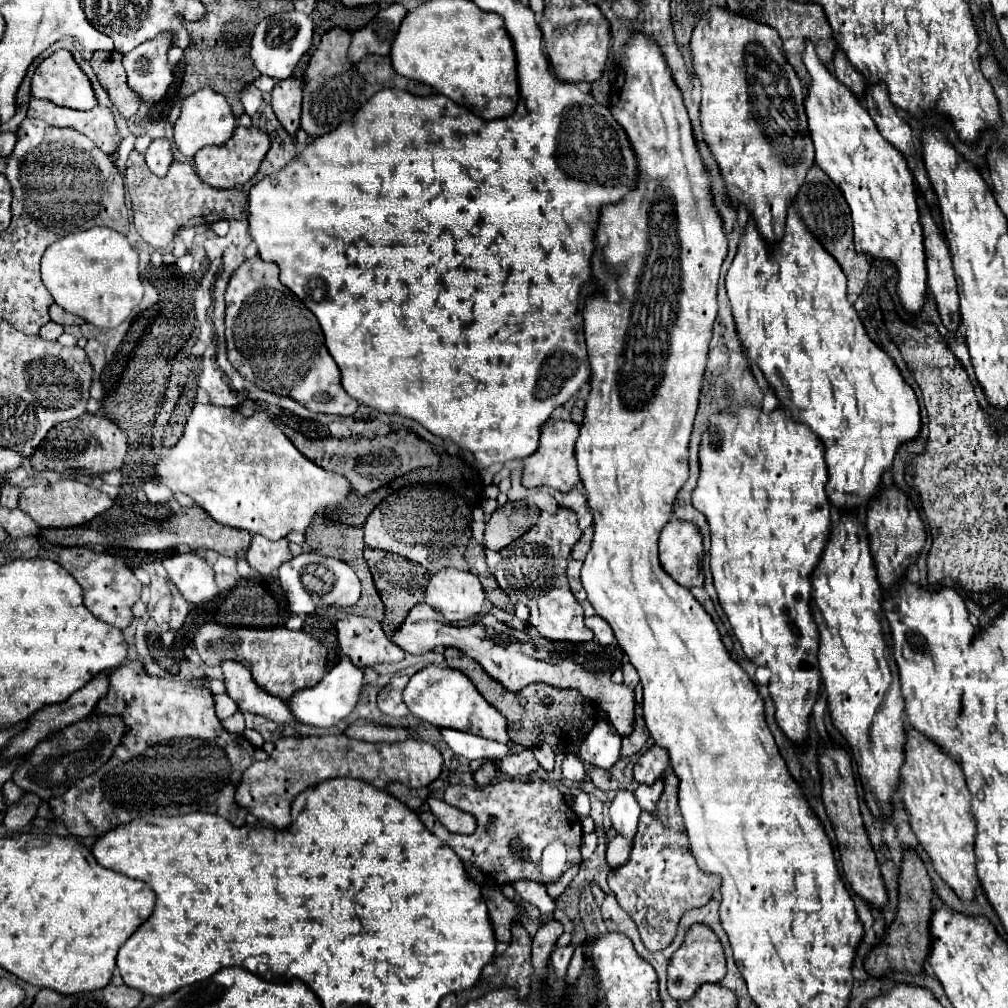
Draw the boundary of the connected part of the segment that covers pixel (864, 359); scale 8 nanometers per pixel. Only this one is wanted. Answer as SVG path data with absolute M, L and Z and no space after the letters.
M791 202L783 238L775 244L765 244L753 216L749 216L725 286L747 358L759 366L765 380L777 390L787 412L791 412L797 422L807 424L825 444L829 500L837 508L861 506L877 494L881 474L891 466L897 448L919 434L921 416L913 388L903 380L889 354L869 338L857 310L847 300L845 272L833 262L831 254L821 250L817 238L811 238Z

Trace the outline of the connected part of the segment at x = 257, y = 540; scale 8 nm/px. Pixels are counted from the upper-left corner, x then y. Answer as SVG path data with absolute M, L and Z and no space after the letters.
M255 534L251 538L251 546L249 546L245 558L251 564L251 568L255 568L259 574L267 576L291 558L291 552L289 552L287 544L289 542L285 538L281 538L277 542L271 542L269 538Z

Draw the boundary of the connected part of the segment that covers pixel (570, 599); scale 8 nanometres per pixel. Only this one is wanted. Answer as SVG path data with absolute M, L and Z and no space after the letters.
M559 508L555 516L543 512L539 522L527 534L523 534L499 552L501 560L493 570L499 588L503 586L503 592L507 594L505 586L509 586L509 596L513 594L515 600L523 602L529 608L529 624L541 636L551 640L593 640L593 632L583 624L583 608L571 594L565 576L569 552L579 538L581 530L577 526L577 516L573 510Z

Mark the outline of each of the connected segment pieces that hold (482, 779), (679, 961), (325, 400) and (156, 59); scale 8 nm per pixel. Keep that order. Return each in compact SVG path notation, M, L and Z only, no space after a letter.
M487 760L487 762L473 774L473 778L479 782L479 786L487 786L487 784L493 782L495 774L497 774L497 764L495 764L495 760Z
M699 924L691 926L689 932L685 934L685 940L683 940L681 948L669 960L667 992L677 1002L685 1002L697 992L697 988L701 984L705 984L705 982L717 984L717 982L721 982L723 976L725 976L725 954L723 954L723 948L721 948L717 936L707 926L699 926Z
M255 256L245 260L231 276L225 292L225 338L229 362L243 378L261 390L289 396L311 412L335 416L355 414L359 404L341 386L339 368L327 352L317 318L279 282L277 274L279 268L275 264L263 262Z
M159 34L157 38L123 54L123 66L127 72L129 88L141 98L143 106L147 108L157 104L173 82L171 68L167 66L169 48L171 36Z

